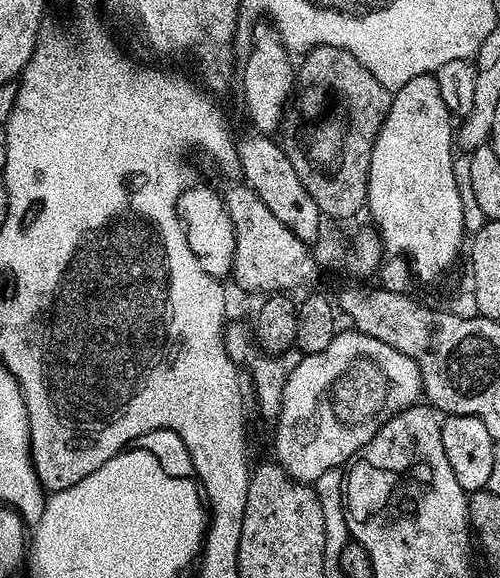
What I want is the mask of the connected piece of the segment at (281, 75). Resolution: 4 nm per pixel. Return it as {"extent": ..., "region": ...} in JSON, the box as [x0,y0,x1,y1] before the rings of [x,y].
{"extent":[241,21,296,134],"region":[[[258,21],[254,26],[251,34],[251,50],[245,60],[243,72],[241,74],[241,88],[243,90],[243,102],[250,120],[253,122],[252,127],[256,131],[266,134],[274,133],[279,127],[284,117],[289,99],[295,90],[296,71],[291,59],[290,53],[282,42],[281,35],[277,28],[268,21]]]}

